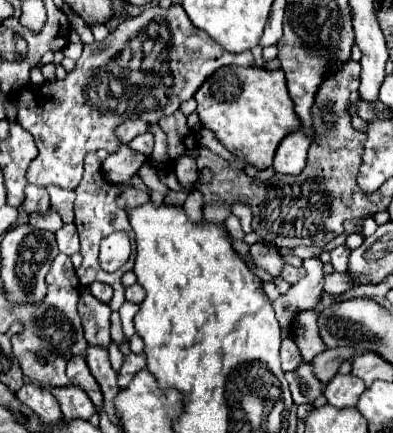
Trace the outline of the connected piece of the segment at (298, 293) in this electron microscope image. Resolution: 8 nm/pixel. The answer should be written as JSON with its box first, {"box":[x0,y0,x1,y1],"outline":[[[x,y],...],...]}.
{"box":[273,257,325,329],"outline":[[[313,257],[313,259],[305,259],[305,263],[307,263],[307,275],[299,283],[291,285],[291,289],[273,303],[273,309],[283,329],[291,323],[295,311],[315,309],[319,303],[325,283],[323,261],[319,257]]]}

